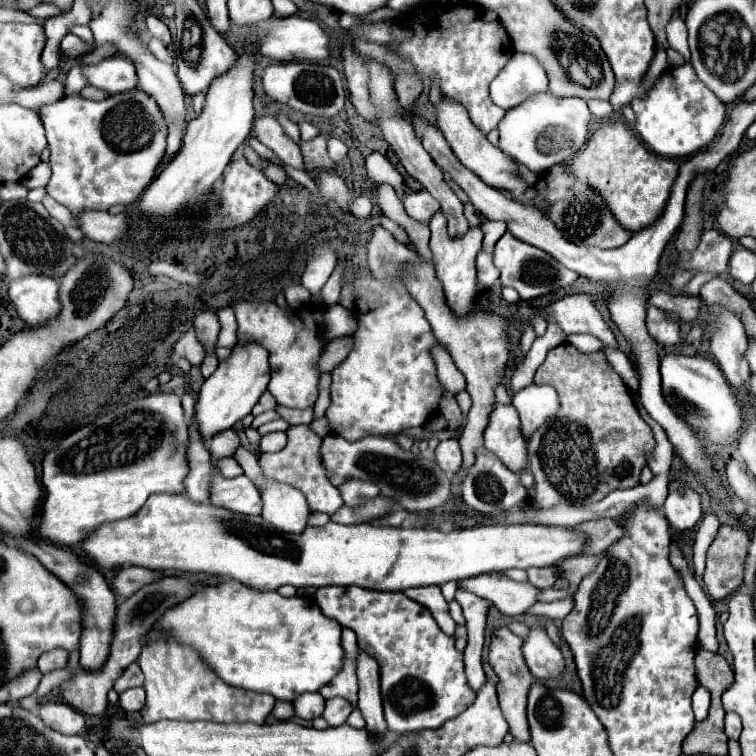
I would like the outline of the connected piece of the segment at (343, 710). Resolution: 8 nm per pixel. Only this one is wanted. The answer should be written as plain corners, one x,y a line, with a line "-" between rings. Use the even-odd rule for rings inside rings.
332,698
332,700
326,700
326,708
322,712
322,718
330,726
340,726
340,724
346,722
346,718
350,716
350,712
352,712
352,706
346,700

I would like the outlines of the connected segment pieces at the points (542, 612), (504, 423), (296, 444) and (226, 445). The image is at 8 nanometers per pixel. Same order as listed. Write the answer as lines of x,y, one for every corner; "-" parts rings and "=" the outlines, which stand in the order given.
556,600
556,602
538,602
528,610
528,614
538,614
538,616
548,616
548,618
564,618
572,610
572,600
=
496,404
490,424
484,432
484,448
494,452
506,464
506,468
520,474
528,462
526,446
528,442
522,436
516,408
=
292,426
288,432
288,444
274,454
260,454
260,468
264,472
266,478
288,484
298,488
306,500
308,500
308,508
310,512
326,512
326,514
334,514
344,502
340,500
340,492
336,486
330,484
324,466
320,466
320,458
318,458
318,450
320,450
320,436
314,434
308,426
=
230,428
230,430
224,430
222,434
218,432
218,434
210,440
210,452
212,452
212,456
216,456
216,458
232,456
238,446
240,446
238,434
236,434
232,428

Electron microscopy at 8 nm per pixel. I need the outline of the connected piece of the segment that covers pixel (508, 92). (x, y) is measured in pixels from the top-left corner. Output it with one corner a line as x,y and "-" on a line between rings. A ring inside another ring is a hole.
514,52
506,66
492,80
490,98
496,106
510,110
522,104
528,96
546,90
548,78
542,64
526,52

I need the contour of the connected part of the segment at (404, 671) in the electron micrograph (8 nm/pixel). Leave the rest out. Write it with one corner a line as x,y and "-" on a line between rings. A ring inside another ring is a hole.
324,586
316,592
316,602
328,618
338,620
344,628
350,628
358,636
358,646
364,648
380,664
384,716
388,730
396,734
418,732
426,728
440,728
446,720
458,716
474,698
476,692
466,686
462,652
454,646
454,636
444,634
428,608
416,604
402,592
378,592
360,586

